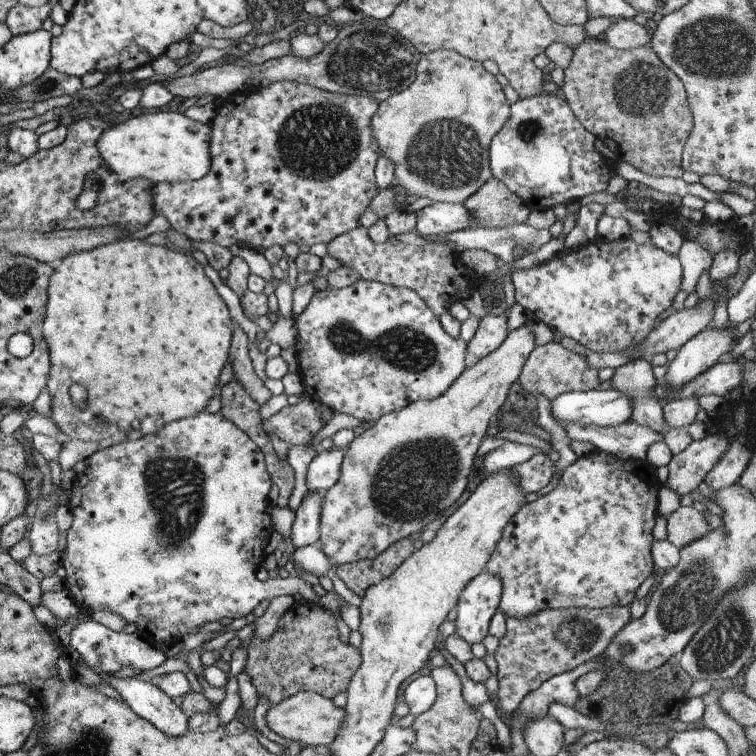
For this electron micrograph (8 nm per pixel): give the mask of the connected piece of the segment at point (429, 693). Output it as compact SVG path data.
M429 674L417 676L403 688L403 702L407 704L409 714L413 714L413 716L431 708L435 698L437 698L437 690L435 690L435 682Z

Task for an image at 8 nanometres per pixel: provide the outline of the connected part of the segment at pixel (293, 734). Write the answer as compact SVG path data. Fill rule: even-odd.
M301 691L289 698L283 698L279 704L270 705L264 718L269 730L281 738L309 746L325 746L331 744L333 738L337 736L343 716L345 716L345 710L333 706L331 699L323 698L317 692Z

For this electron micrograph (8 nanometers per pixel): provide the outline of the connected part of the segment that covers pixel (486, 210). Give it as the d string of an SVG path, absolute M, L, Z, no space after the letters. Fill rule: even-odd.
M491 178L485 181L465 202L475 227L511 227L519 225L528 218L531 209L512 194L505 184Z

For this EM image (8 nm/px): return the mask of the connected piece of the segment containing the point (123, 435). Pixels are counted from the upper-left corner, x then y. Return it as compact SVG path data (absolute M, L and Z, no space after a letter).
M119 239L63 256L61 263L53 268L46 287L48 298L42 323L43 343L47 348L50 367L44 388L50 397L50 418L58 432L67 435L70 440L99 443L99 448L103 448L115 442L135 441L143 436L156 434L165 424L193 417L204 409L208 399L214 394L214 387L228 360L233 320L213 284L204 276L202 267L193 256L183 251L169 250L163 245L150 244L143 239Z

